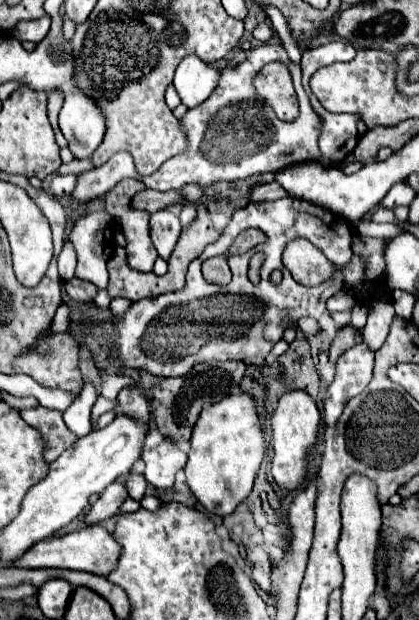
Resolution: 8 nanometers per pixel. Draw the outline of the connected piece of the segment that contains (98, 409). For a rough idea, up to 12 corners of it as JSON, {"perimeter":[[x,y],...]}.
{"perimeter":[[97,396],[91,410],[91,424],[95,430],[97,418],[105,412],[115,412],[118,401]]}

